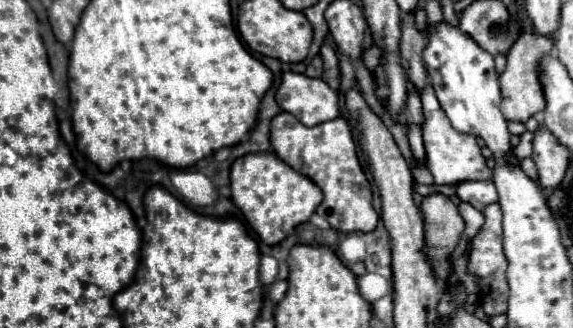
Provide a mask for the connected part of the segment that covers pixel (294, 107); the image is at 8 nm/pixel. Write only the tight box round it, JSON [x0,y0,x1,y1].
[276,71,338,125]

